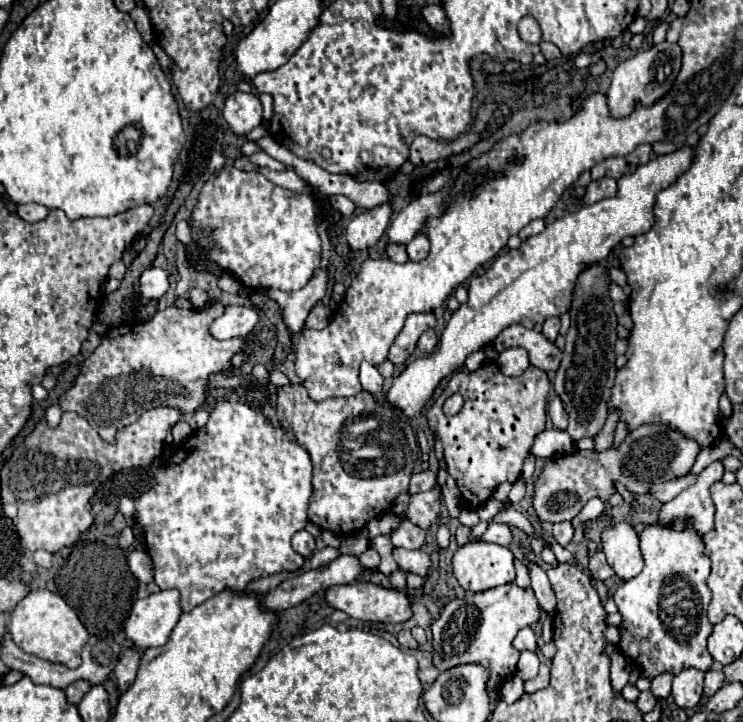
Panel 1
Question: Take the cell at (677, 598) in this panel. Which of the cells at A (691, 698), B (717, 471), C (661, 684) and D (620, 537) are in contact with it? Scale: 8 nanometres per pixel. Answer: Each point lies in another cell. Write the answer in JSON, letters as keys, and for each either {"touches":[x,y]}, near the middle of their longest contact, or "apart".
{"A":{"touches":[690,667]},"B":{"touches":[683,525]},"C":{"touches":[662,672]},"D":{"touches":[642,557]}}

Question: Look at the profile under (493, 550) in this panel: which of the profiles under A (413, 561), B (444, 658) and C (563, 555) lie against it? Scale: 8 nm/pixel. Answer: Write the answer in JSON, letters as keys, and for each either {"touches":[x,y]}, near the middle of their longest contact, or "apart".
{"A":"apart","B":{"touches":[490,588]},"C":"apart"}

